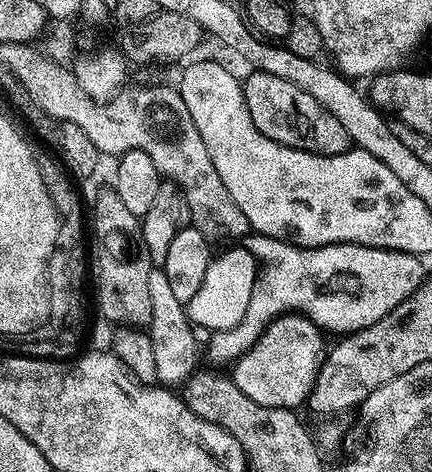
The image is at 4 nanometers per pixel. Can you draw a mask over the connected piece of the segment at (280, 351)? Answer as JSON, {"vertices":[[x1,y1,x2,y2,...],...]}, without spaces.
{"vertices":[[284,314,272,320,265,333,232,365,231,379,251,402,272,408,300,409,308,401,315,386,317,371,321,369,323,347,322,329,300,314]]}

